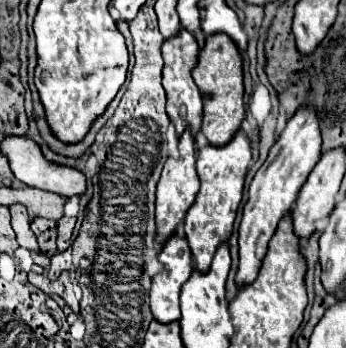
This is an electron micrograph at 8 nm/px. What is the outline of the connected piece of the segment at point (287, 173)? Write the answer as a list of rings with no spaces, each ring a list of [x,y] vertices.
[[[314,107],[298,109],[296,115],[288,121],[282,137],[270,149],[266,163],[258,169],[250,185],[248,201],[244,205],[242,223],[238,229],[240,231],[240,237],[238,237],[240,267],[236,273],[238,287],[248,285],[250,281],[256,279],[258,269],[262,265],[262,257],[266,255],[266,249],[268,249],[268,241],[276,233],[280,219],[292,209],[298,189],[302,187],[302,181],[306,181],[306,177],[310,175],[310,169],[314,169],[314,165],[318,163],[320,145],[322,145],[322,137],[320,137],[320,127],[318,127],[318,117]]]

